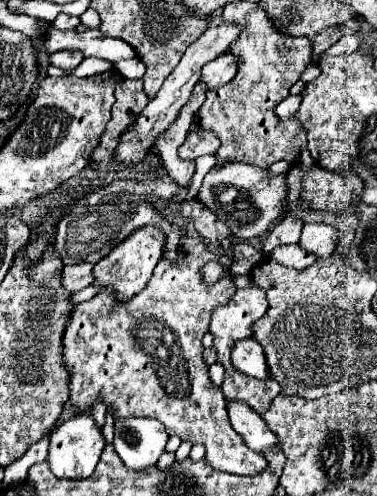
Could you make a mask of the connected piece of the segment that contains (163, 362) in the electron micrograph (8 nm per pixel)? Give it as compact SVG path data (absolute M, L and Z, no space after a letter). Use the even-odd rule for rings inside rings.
M181 239L177 249L179 261L173 265L165 257L157 263L151 281L143 289L141 295L135 295L131 301L121 303L115 301L111 289L103 289L93 299L77 305L69 315L65 333L63 333L63 347L61 359L69 373L69 403L77 413L89 413L97 401L105 403L105 407L113 413L113 419L127 419L127 417L155 417L159 419L167 435L177 435L181 441L189 441L193 445L205 447L205 459L217 471L227 471L233 475L257 475L267 467L267 459L255 451L251 451L239 433L231 427L227 419L225 397L219 387L215 387L207 375L207 365L201 357L203 345L201 339L209 331L211 313L215 307L229 303L231 295L235 293L235 275L231 273L229 265L231 259L211 253L201 241L197 239ZM209 261L221 263L227 271L223 279L215 285L203 283L203 265Z

